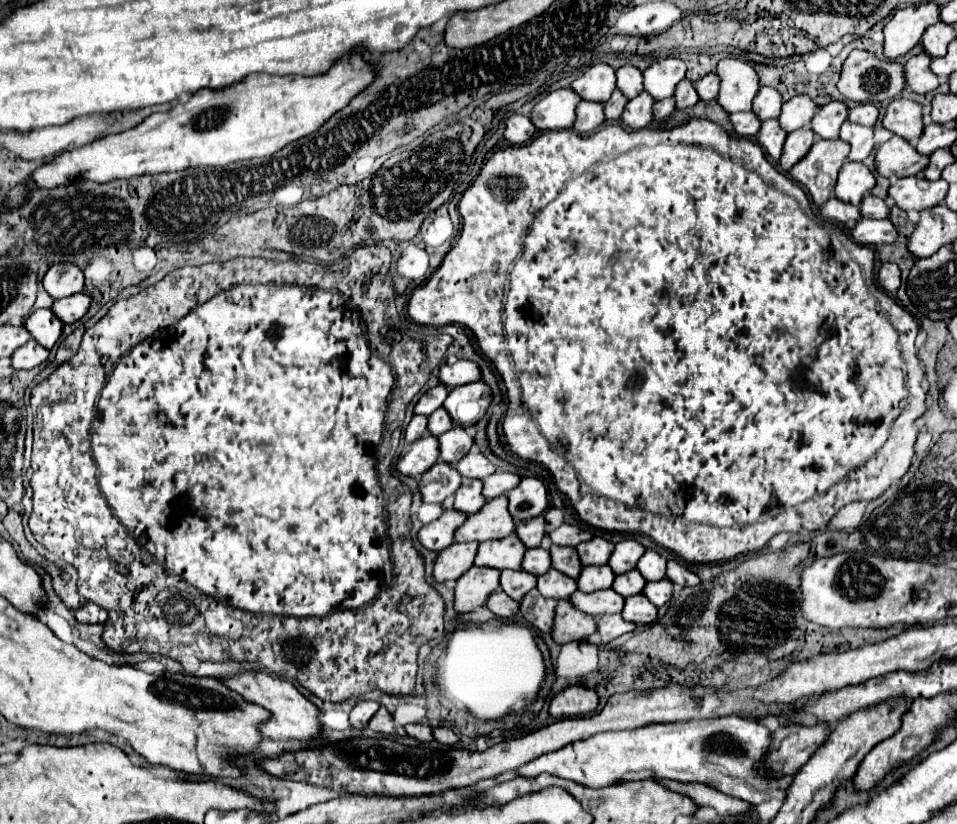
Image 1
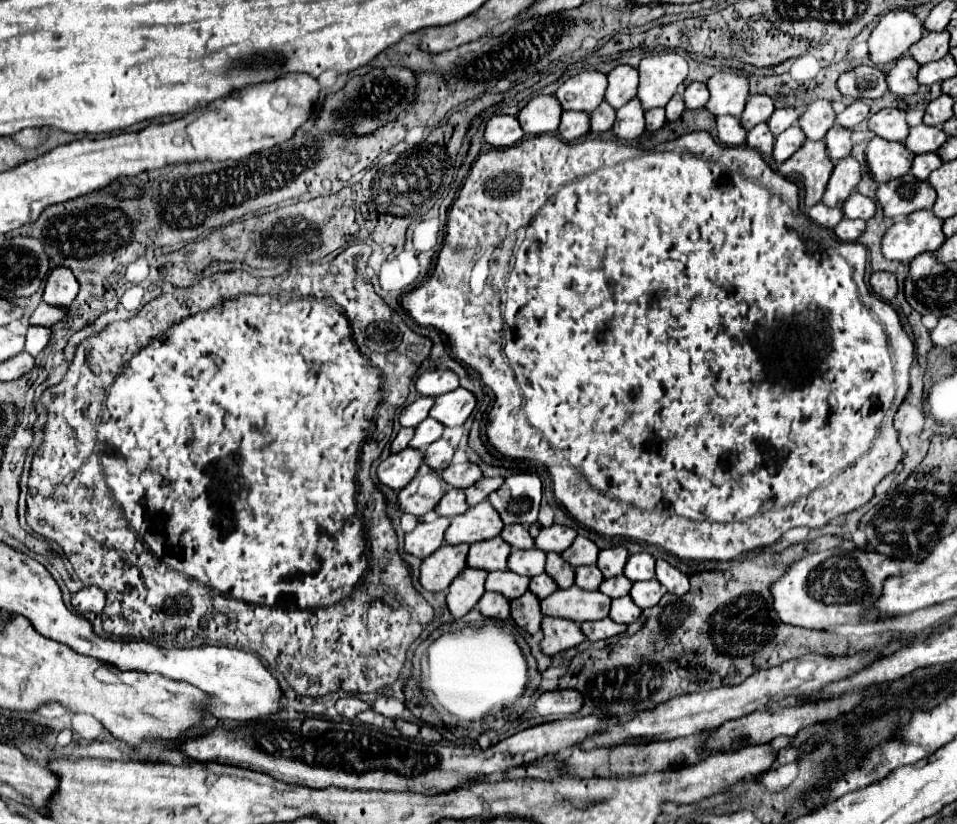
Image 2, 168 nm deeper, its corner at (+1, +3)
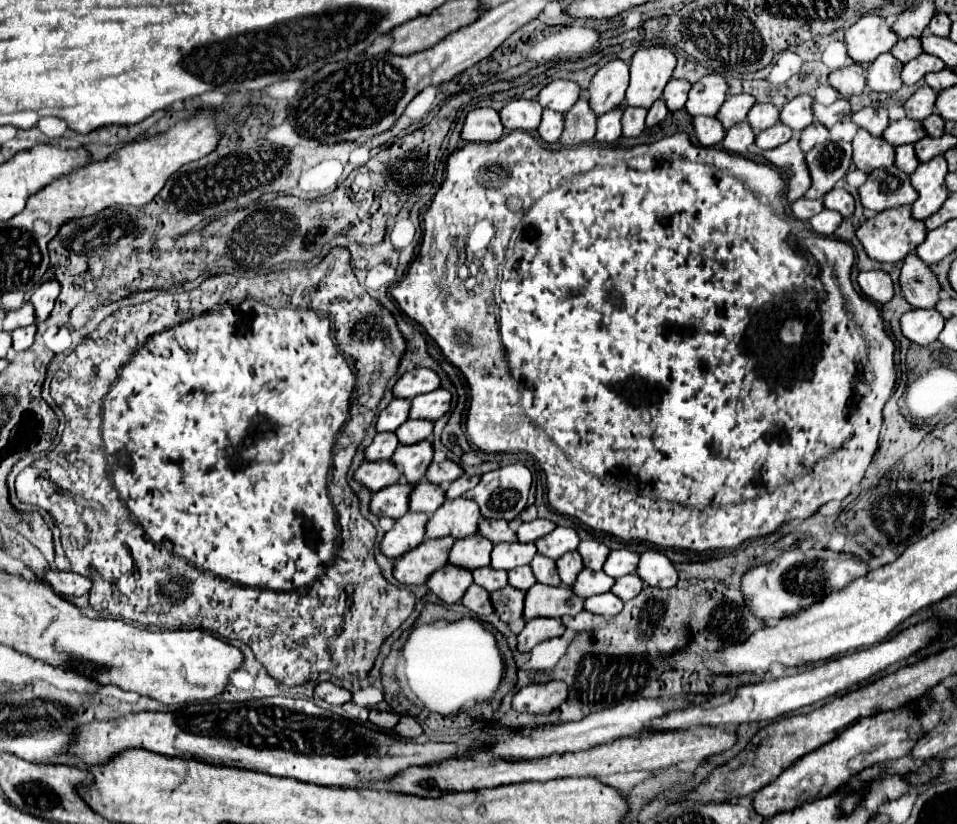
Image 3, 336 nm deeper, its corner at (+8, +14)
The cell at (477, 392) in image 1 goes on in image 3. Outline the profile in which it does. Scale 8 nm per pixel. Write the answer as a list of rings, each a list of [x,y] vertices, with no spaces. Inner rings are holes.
[[[444,388],[432,390],[428,394],[420,394],[418,398],[412,400],[410,406],[410,420],[438,420],[450,410],[450,392]]]

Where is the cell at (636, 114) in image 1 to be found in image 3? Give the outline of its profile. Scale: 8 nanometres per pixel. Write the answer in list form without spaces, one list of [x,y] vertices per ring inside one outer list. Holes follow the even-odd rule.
[[[622,106],[618,110],[612,110],[612,112],[604,114],[604,116],[600,116],[598,118],[598,130],[596,130],[594,140],[596,142],[602,142],[602,144],[610,144],[610,142],[618,140],[622,136],[620,118],[622,118]]]

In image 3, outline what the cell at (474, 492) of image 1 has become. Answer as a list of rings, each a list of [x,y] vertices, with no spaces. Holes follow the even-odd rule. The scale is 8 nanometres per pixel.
[[[422,480],[412,488],[412,494],[408,496],[408,510],[410,512],[424,512],[434,514],[438,506],[444,502],[444,490],[440,486],[432,486],[432,482]]]

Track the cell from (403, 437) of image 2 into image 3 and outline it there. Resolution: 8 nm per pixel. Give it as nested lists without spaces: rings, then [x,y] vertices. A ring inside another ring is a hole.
[[[382,432],[382,434],[376,434],[374,442],[364,448],[364,460],[368,462],[376,462],[376,460],[390,460],[394,450],[398,446],[398,438],[394,432]]]

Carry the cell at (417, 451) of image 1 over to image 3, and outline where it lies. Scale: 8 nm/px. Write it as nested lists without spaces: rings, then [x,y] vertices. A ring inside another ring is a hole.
[[[388,460],[362,462],[360,468],[354,472],[354,480],[360,482],[370,492],[378,492],[386,486],[392,486],[400,478],[402,478],[400,470],[396,470],[396,466],[392,466],[392,462]]]

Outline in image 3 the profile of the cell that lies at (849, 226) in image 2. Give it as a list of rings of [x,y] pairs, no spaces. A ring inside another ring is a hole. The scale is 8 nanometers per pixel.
[[[822,210],[814,218],[810,218],[812,230],[816,234],[822,234],[822,236],[832,236],[834,230],[840,226],[840,222],[842,222],[842,216],[836,214],[834,210]]]

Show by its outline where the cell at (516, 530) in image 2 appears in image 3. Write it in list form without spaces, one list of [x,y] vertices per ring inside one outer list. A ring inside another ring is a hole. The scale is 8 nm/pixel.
[[[482,520],[478,524],[478,534],[488,538],[492,544],[516,542],[516,532],[512,532],[508,522],[504,522],[504,520]]]

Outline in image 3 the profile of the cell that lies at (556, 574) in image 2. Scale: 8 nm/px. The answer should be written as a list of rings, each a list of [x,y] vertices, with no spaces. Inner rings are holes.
[[[536,554],[534,560],[530,562],[530,568],[536,576],[536,582],[546,584],[546,586],[560,586],[560,578],[556,574],[556,562],[552,558],[546,558],[542,554]]]

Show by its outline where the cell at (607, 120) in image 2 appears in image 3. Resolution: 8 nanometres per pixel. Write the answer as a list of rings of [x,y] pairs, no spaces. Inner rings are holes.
[[[580,98],[566,114],[564,114],[564,132],[560,136],[560,144],[576,146],[586,144],[596,134],[596,114],[588,106],[586,98]]]

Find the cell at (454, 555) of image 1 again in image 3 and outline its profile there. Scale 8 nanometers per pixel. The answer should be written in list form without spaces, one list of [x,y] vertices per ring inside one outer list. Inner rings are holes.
[[[444,536],[436,540],[424,540],[414,550],[402,554],[394,562],[394,578],[400,584],[424,584],[432,572],[448,562],[448,552],[454,538]]]

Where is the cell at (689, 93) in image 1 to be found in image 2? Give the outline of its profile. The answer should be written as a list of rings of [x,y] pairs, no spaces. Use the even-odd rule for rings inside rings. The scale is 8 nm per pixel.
[[[675,93],[675,97],[671,97],[671,101],[667,103],[665,111],[667,111],[667,121],[675,121],[681,113],[683,113],[685,105],[683,105],[683,95]]]

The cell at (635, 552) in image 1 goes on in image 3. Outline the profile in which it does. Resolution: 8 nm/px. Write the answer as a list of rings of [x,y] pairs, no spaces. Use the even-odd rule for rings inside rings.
[[[584,540],[584,542],[580,542],[578,552],[582,556],[584,568],[590,568],[590,570],[602,570],[602,566],[604,566],[608,554],[610,554],[610,550],[604,544],[596,542],[596,540]]]

